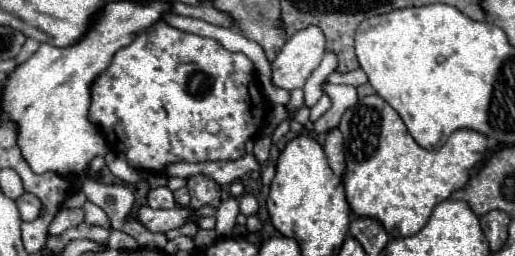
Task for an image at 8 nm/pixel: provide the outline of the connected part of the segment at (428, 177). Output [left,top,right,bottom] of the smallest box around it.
[339,94,487,238]

